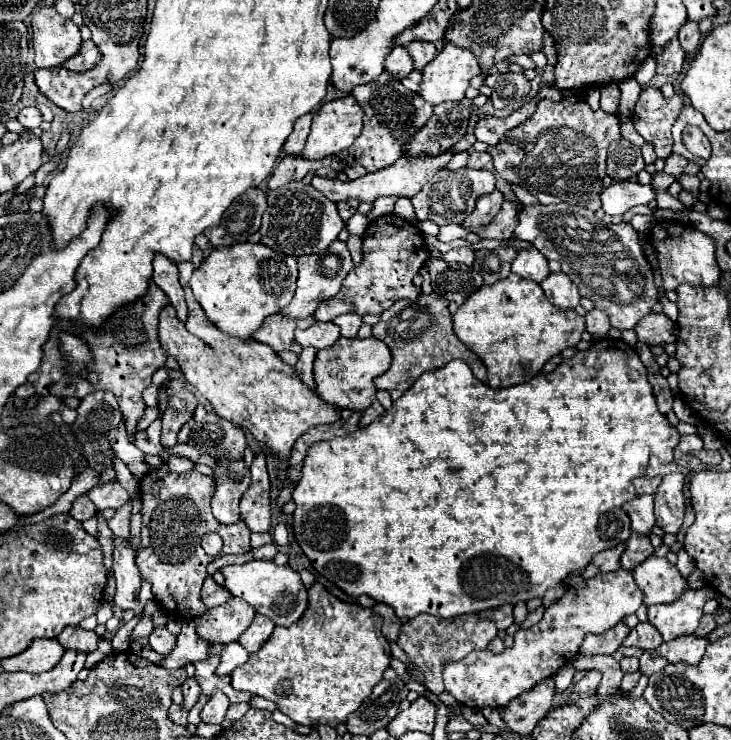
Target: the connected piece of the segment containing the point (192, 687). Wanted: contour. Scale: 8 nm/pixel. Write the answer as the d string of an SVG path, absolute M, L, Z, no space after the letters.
M186 679L184 685L182 685L182 691L184 691L182 707L184 707L186 711L190 711L190 709L196 705L198 697L200 697L200 685L196 683L196 679Z

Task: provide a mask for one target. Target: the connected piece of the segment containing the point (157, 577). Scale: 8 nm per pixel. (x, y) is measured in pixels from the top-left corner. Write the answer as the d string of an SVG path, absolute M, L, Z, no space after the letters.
M152 469L140 481L142 497L142 533L140 547L136 551L136 565L140 577L152 583L152 593L156 603L166 611L170 619L190 621L202 617L208 607L200 599L202 581L206 577L206 567L214 559L204 553L200 539L206 533L218 533L224 539L222 553L248 553L250 551L250 529L242 523L222 525L216 521L210 509L210 499L214 495L212 477L200 471L190 471L188 475L178 475L162 469Z

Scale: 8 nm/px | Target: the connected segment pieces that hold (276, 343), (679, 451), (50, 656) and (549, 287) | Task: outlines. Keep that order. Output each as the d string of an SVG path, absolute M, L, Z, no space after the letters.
M274 315L272 319L264 321L264 327L256 331L256 341L270 345L276 353L292 349L294 343L294 331L302 327L300 319L284 319L280 315Z
M684 435L676 447L676 457L678 455L688 455L688 453L694 453L694 451L700 451L704 449L704 441L698 437L698 435Z
M36 639L26 651L2 659L4 671L28 671L28 673L44 673L56 667L62 659L64 649L56 639Z
M550 273L544 283L540 283L544 289L548 301L558 309L576 309L580 305L580 293L578 287L572 285L568 275L564 273Z

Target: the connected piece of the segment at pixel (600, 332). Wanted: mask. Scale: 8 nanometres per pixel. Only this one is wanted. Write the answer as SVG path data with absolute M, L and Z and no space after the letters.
M592 309L590 313L586 313L586 331L590 331L592 335L598 335L598 337L606 337L610 331L608 317L602 311Z

